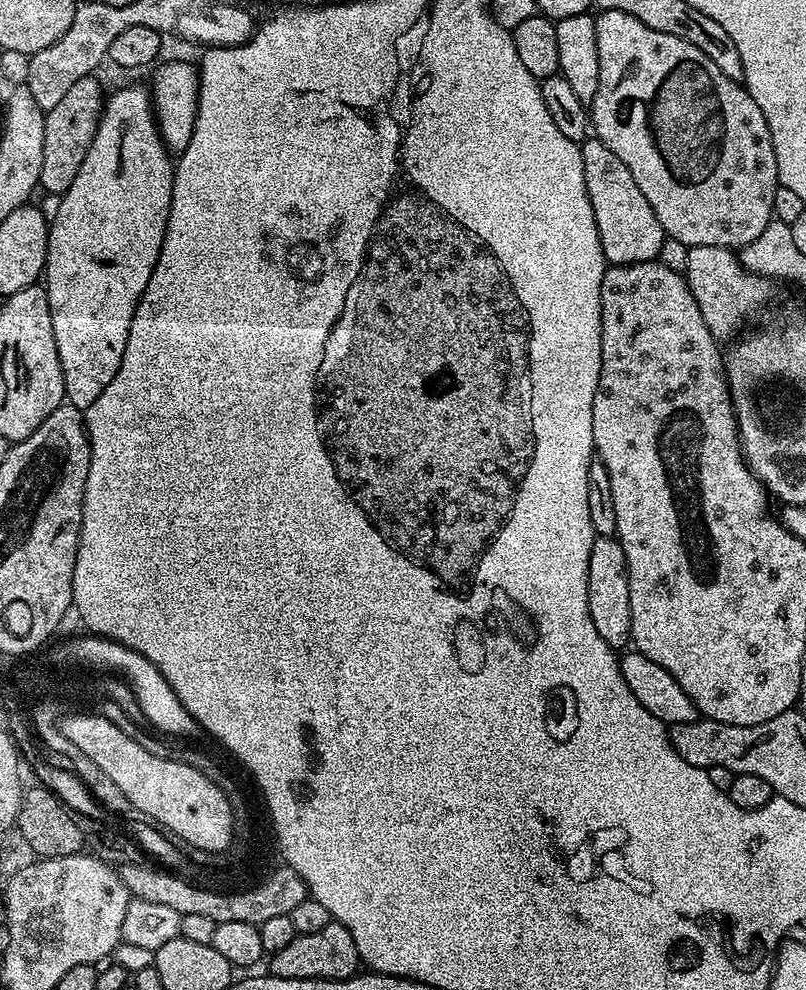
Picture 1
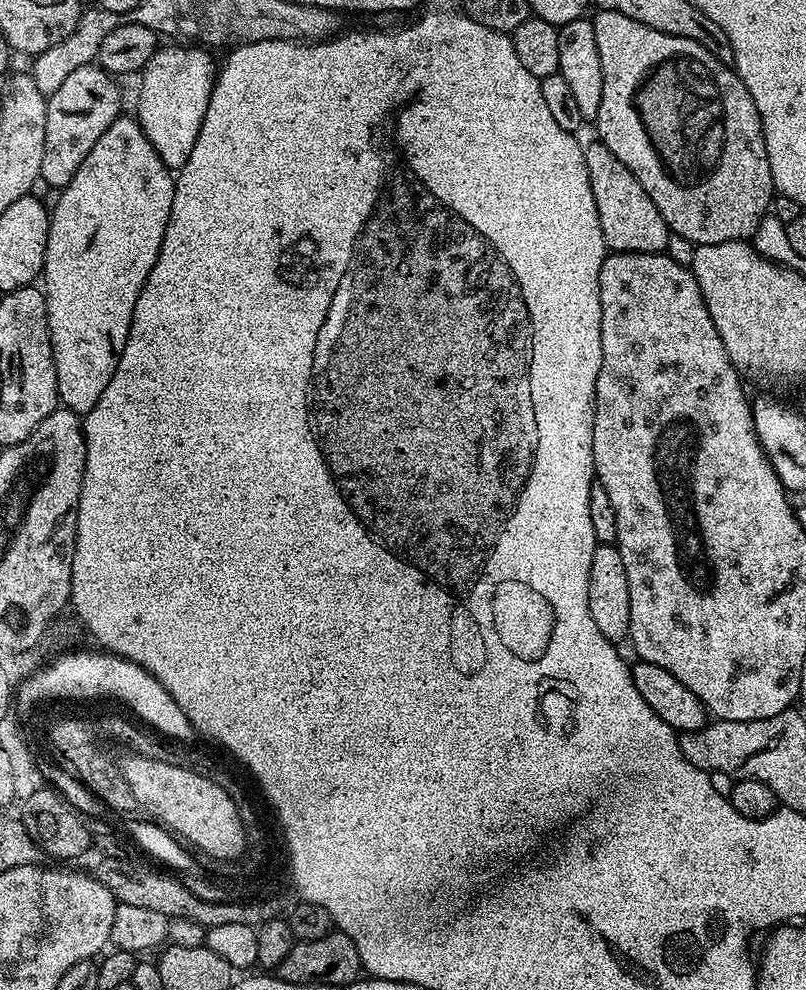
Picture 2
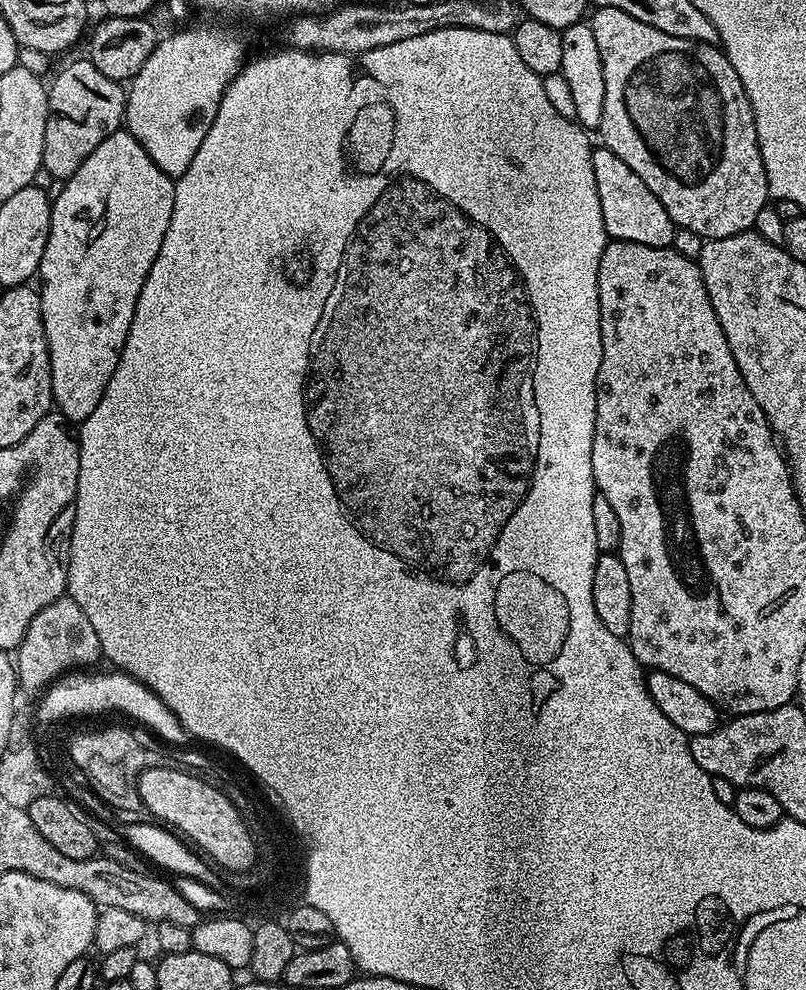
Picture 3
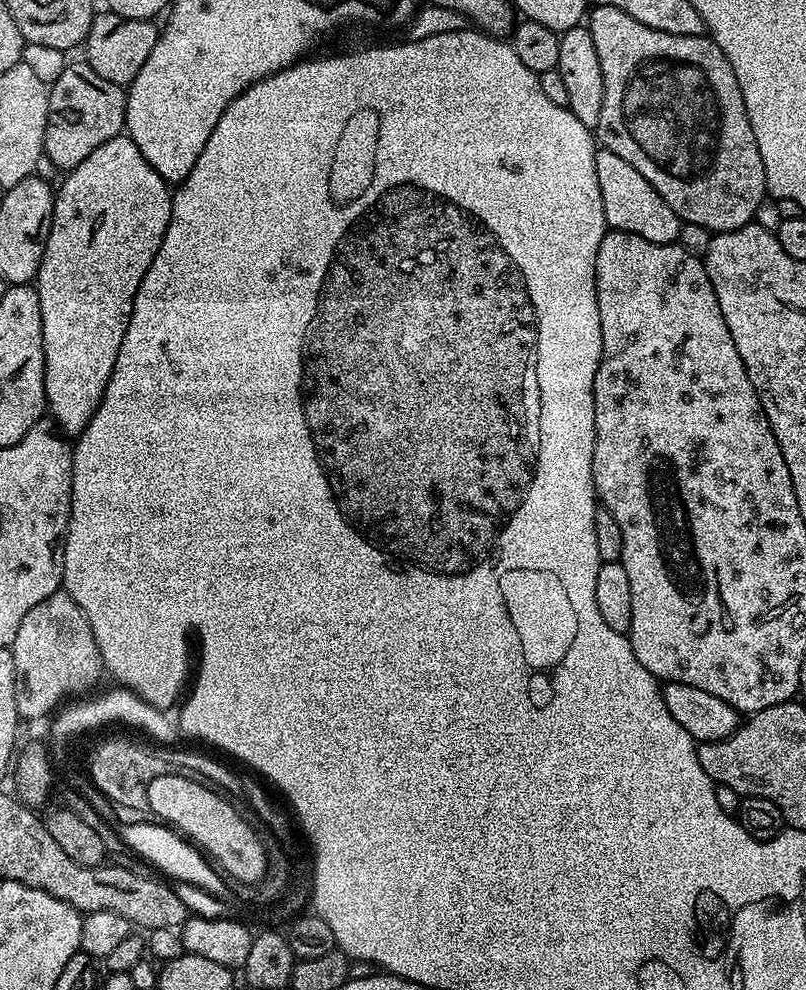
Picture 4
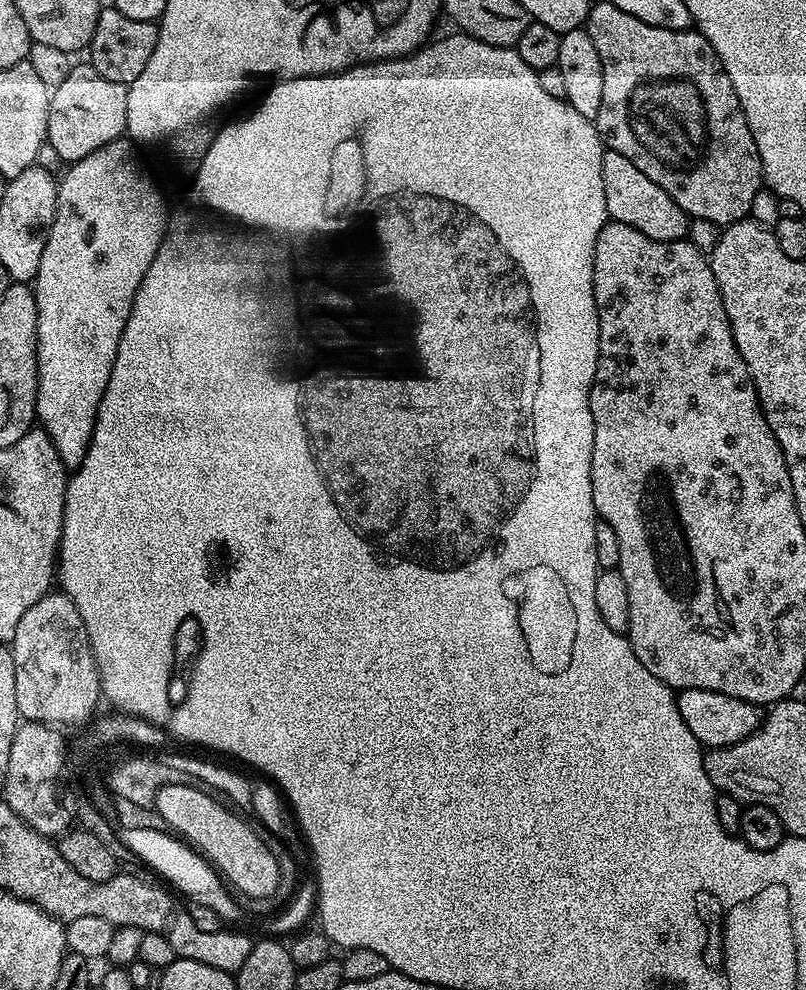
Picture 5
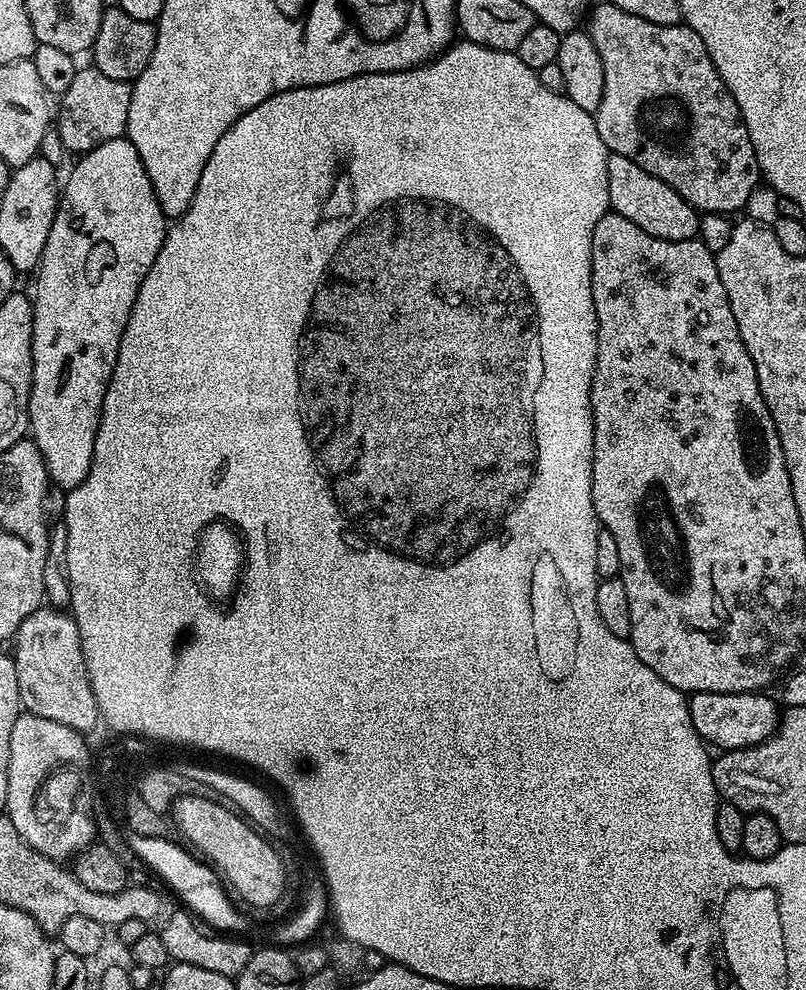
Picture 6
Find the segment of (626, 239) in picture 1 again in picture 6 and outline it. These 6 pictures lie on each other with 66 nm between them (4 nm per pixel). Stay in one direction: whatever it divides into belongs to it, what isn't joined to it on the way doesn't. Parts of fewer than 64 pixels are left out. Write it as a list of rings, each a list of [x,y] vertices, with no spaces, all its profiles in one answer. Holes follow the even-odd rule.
[[[609,155],[606,166],[608,179],[608,202],[611,211],[622,218],[630,218],[634,226],[642,226],[646,234],[657,236],[663,240],[690,240],[699,233],[700,216],[695,208],[678,194],[662,178],[654,178],[654,174],[646,174],[638,162],[630,162],[630,158]]]

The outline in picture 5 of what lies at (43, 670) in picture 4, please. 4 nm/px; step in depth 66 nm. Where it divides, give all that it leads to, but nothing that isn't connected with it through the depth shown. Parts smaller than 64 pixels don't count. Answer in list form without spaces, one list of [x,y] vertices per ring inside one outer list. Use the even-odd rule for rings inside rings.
[[[49,592],[22,614],[10,642],[15,666],[15,702],[21,719],[61,726],[87,725],[101,703],[100,672],[74,602],[63,592]]]

